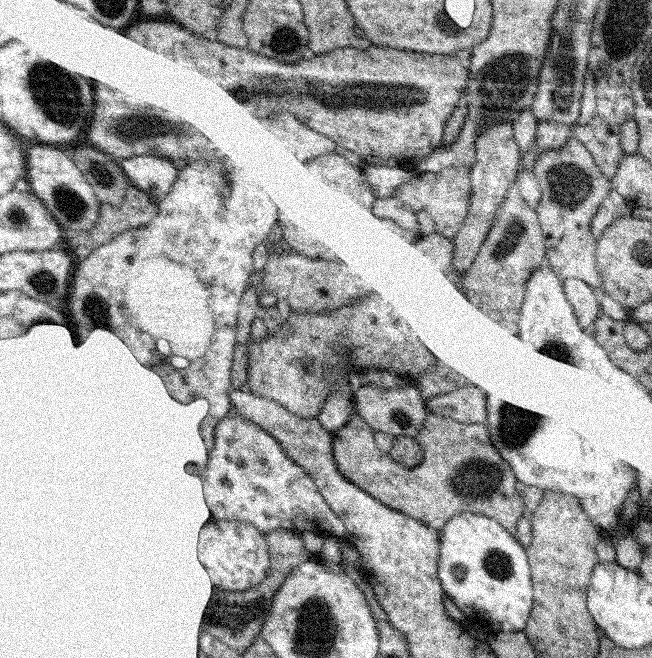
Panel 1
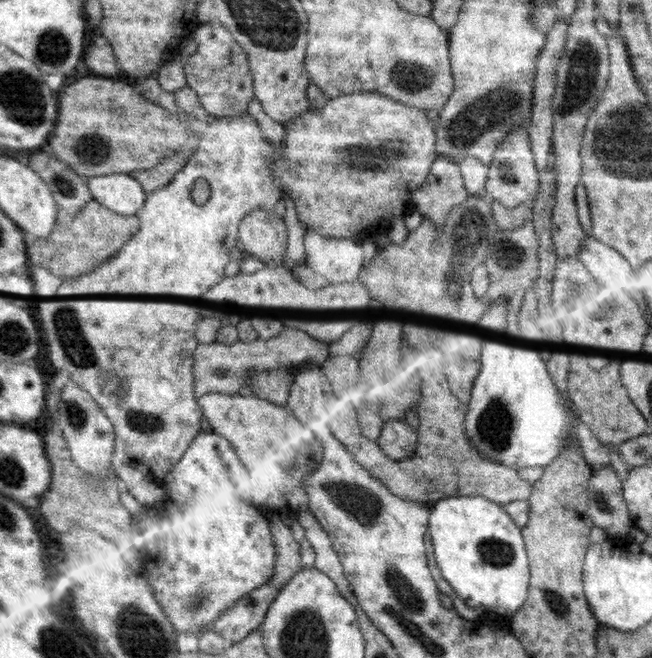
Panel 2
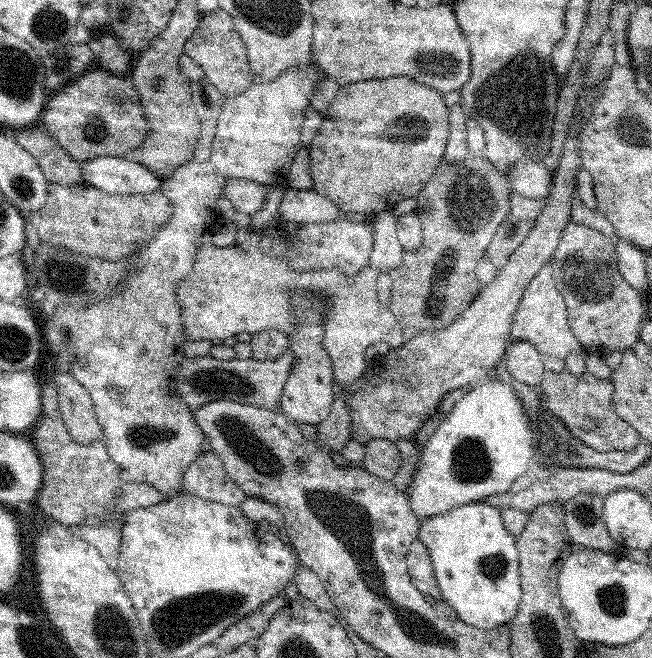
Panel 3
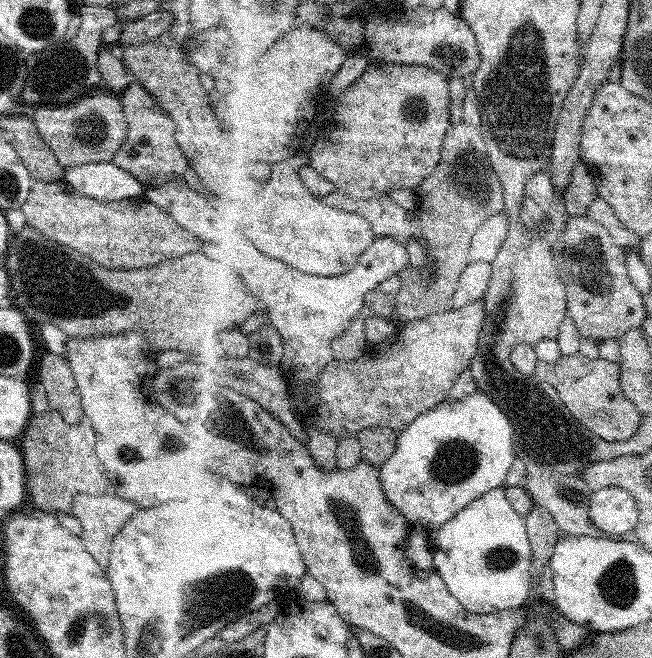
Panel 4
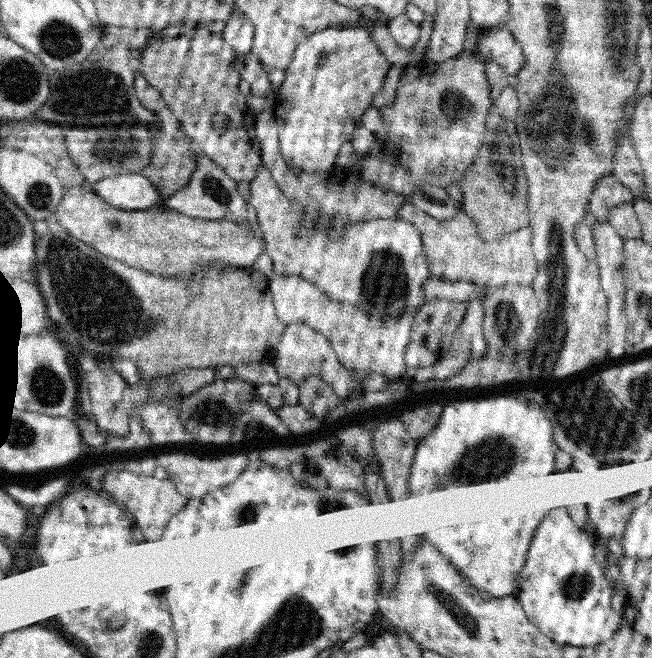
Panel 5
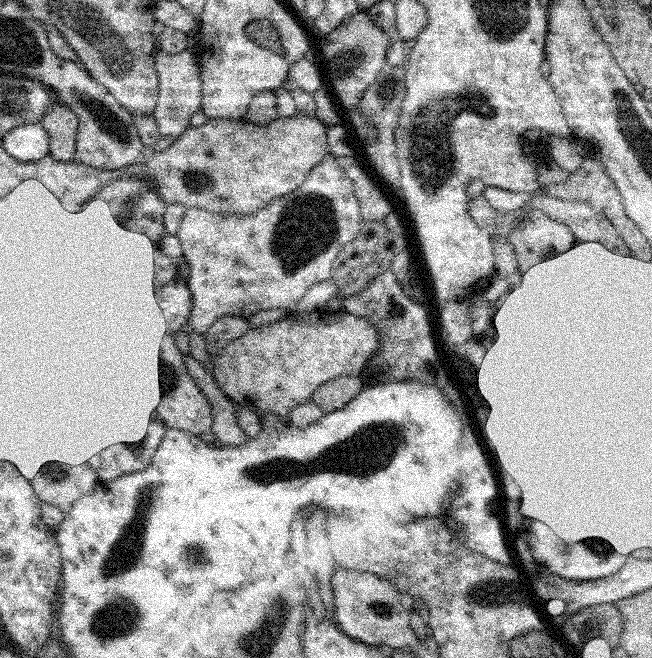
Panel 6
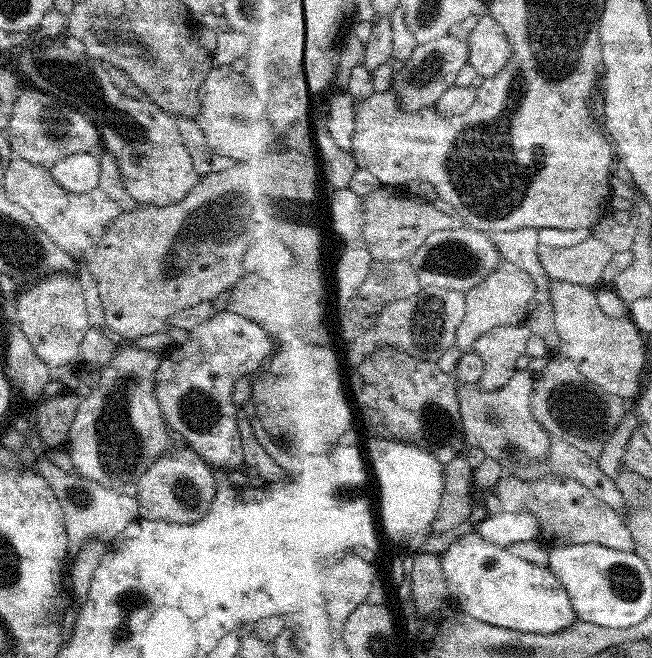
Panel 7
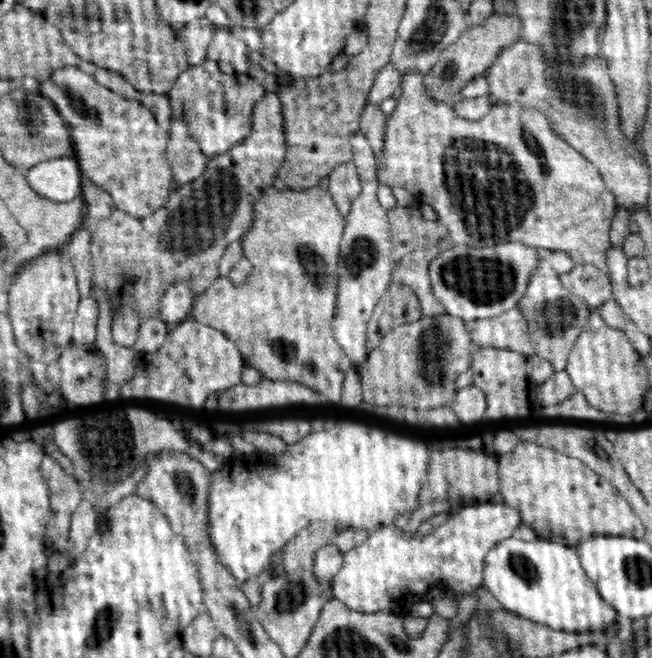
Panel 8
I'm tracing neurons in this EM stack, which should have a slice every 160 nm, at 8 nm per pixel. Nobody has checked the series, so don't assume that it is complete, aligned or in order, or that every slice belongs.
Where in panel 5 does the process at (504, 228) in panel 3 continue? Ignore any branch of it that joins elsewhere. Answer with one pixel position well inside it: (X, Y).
(452, 249)

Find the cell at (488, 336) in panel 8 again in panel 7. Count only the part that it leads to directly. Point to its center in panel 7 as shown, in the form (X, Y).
(502, 299)

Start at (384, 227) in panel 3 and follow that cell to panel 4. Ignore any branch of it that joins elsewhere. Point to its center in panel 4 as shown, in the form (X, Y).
(310, 311)

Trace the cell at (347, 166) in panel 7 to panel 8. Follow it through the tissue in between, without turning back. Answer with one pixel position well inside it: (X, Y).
(344, 186)

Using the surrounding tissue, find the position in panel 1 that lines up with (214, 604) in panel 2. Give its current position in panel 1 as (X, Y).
(222, 612)

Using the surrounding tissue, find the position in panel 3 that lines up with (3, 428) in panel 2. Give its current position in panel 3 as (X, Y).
(9, 437)

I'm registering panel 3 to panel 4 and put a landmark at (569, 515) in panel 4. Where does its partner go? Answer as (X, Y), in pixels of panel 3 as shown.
(568, 524)

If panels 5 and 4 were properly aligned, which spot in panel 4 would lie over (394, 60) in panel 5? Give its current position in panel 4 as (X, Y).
(362, 56)

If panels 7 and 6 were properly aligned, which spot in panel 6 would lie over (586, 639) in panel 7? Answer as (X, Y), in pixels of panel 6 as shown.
(565, 592)

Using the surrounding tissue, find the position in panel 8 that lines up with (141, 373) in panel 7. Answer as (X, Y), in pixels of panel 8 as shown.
(125, 387)

